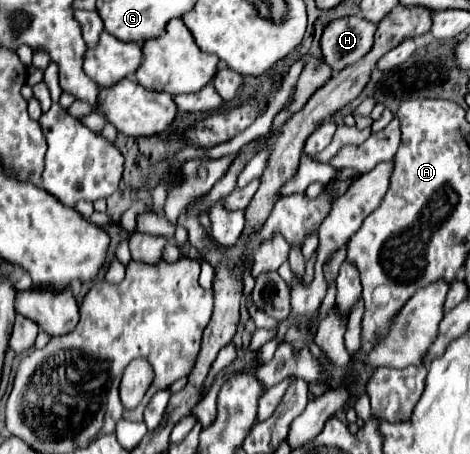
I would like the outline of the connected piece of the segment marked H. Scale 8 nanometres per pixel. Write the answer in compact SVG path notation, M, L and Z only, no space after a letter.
M343 17L329 23L321 37L323 59L333 71L341 71L371 51L375 31L377 25L361 17Z

